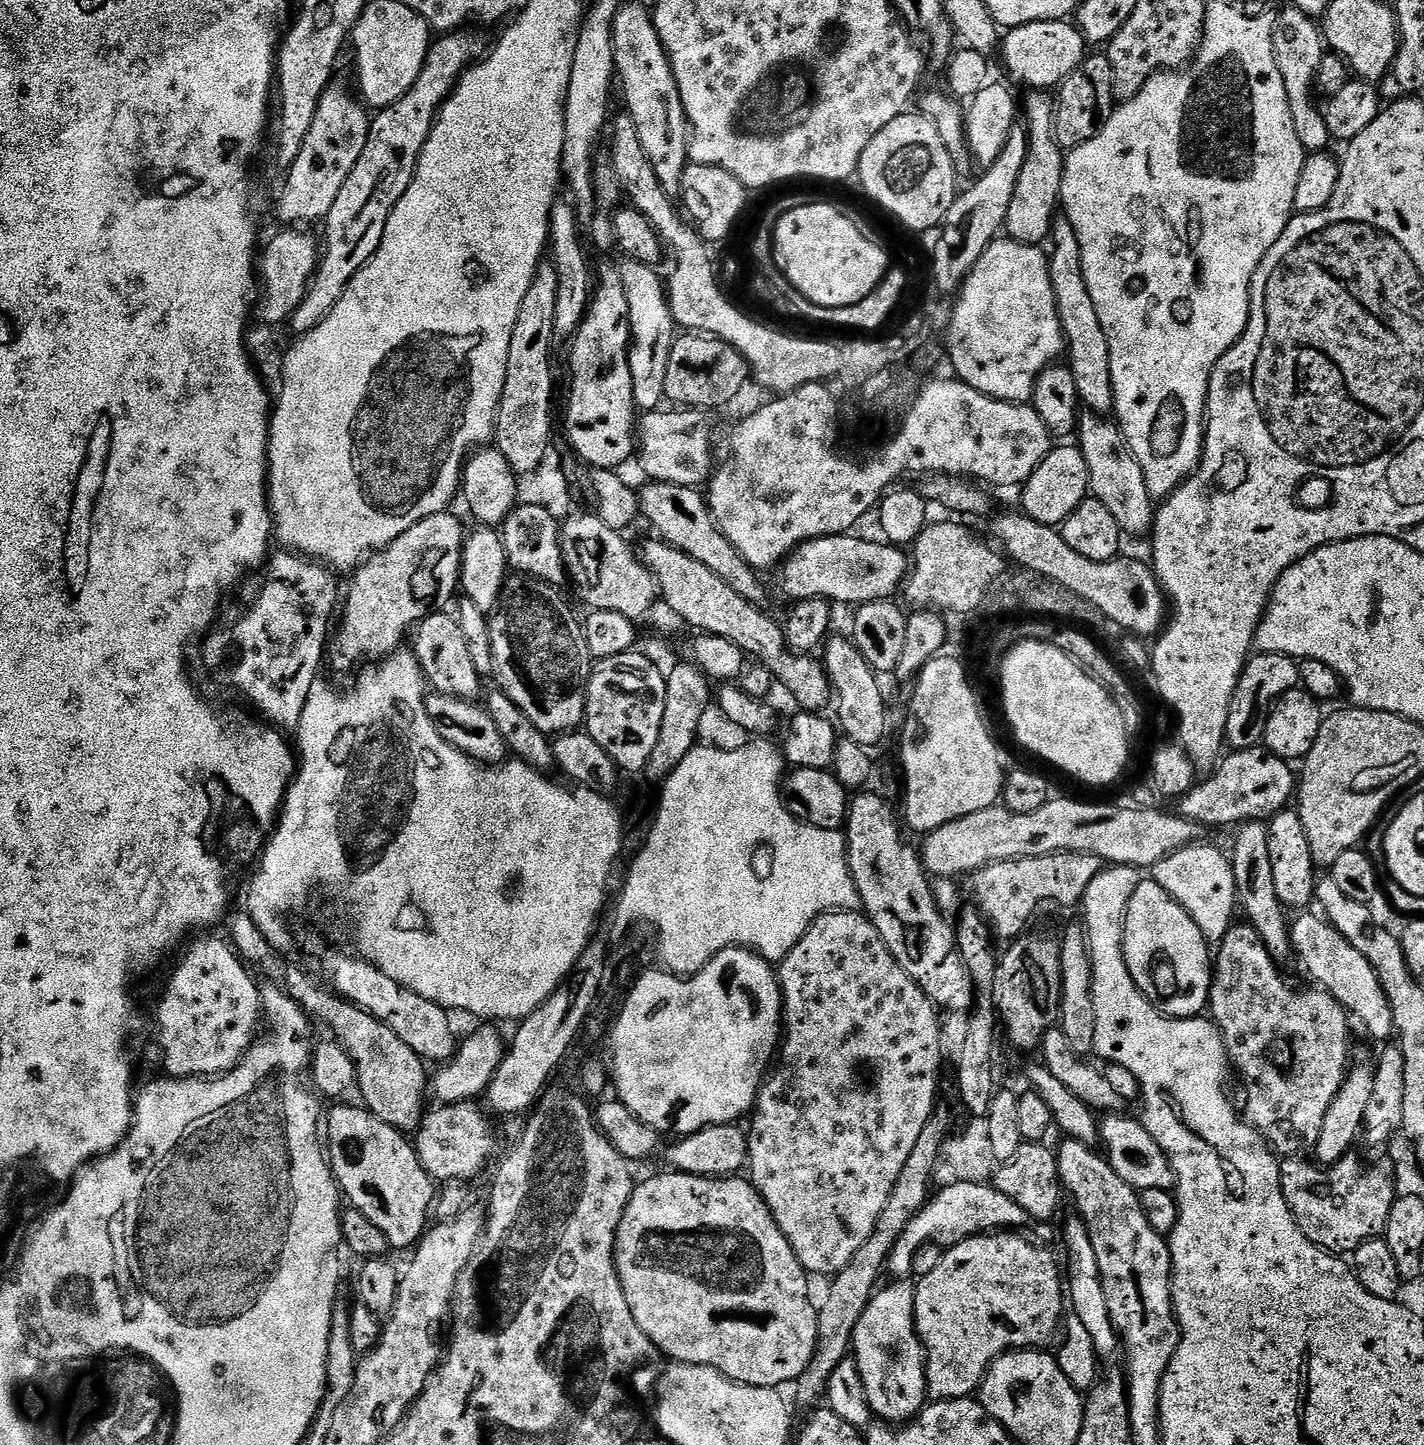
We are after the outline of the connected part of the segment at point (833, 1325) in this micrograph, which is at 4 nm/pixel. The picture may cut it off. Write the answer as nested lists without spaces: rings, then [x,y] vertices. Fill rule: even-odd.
[[[944,1100],[937,1101],[935,1110],[932,1111],[926,1126],[922,1128],[921,1137],[915,1142],[914,1150],[911,1151],[902,1168],[898,1182],[891,1192],[890,1201],[887,1202],[886,1208],[878,1218],[874,1233],[867,1239],[862,1249],[854,1254],[854,1258],[847,1263],[847,1266],[835,1273],[831,1279],[833,1282],[828,1290],[828,1296],[823,1304],[821,1302],[818,1310],[819,1334],[814,1358],[810,1360],[809,1366],[794,1382],[796,1398],[800,1405],[809,1407],[808,1409],[815,1407],[827,1393],[830,1375],[837,1369],[839,1362],[847,1359],[851,1351],[853,1331],[877,1289],[878,1283],[876,1284],[876,1282],[881,1272],[882,1274],[884,1272],[893,1246],[914,1214],[920,1212],[930,1198],[932,1190],[930,1182],[939,1167],[942,1146],[951,1133],[950,1126],[953,1120],[953,1108]]]

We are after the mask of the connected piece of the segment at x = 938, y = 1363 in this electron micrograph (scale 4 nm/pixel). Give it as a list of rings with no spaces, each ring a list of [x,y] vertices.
[[[996,1230],[991,1234],[981,1234],[971,1236],[968,1240],[963,1240],[961,1244],[951,1245],[948,1252],[924,1277],[920,1284],[915,1285],[916,1301],[914,1310],[916,1311],[916,1333],[920,1335],[920,1343],[924,1346],[924,1369],[926,1370],[926,1382],[928,1383],[928,1394],[933,1401],[937,1400],[959,1400],[968,1398],[979,1389],[984,1380],[984,1374],[988,1371],[988,1365],[992,1363],[1001,1353],[1017,1348],[1044,1346],[1052,1335],[1059,1333],[1062,1328],[1062,1321],[1066,1316],[1066,1284],[1062,1279],[1062,1268],[1056,1265],[1056,1256],[1048,1248],[1043,1248],[1040,1244],[1035,1244],[1032,1240],[1027,1240],[1024,1236],[1019,1236],[1016,1230]]]

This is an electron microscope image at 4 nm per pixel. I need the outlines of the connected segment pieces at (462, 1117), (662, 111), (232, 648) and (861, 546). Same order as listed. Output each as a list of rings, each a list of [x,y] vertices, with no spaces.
[[[463,1101],[447,1105],[439,1105],[432,1112],[429,1111],[422,1119],[419,1128],[414,1134],[414,1147],[419,1155],[419,1160],[424,1168],[435,1181],[447,1182],[459,1180],[466,1182],[470,1176],[478,1175],[496,1148],[496,1136],[491,1120],[486,1117],[485,1112],[477,1105],[477,1101]]]
[[[625,2],[613,22],[613,62],[618,84],[624,87],[624,100],[638,130],[642,148],[658,174],[658,180],[670,194],[679,193],[684,169],[690,163],[688,145],[690,125],[685,115],[680,91],[672,73],[672,64],[652,21],[651,11],[640,4]]]
[[[279,550],[280,552],[273,551],[270,559],[266,564],[266,573],[268,572],[268,581],[260,588],[260,593],[256,596],[256,601],[249,606],[248,612],[244,612],[236,621],[233,622],[229,628],[217,627],[215,630],[207,633],[204,644],[204,664],[208,667],[208,672],[221,684],[224,688],[233,688],[236,692],[241,692],[250,703],[256,704],[256,708],[261,712],[259,715],[263,717],[265,721],[271,722],[273,725],[279,726],[281,729],[292,730],[299,729],[300,719],[302,718],[302,712],[306,710],[306,698],[310,698],[310,690],[315,688],[318,683],[318,677],[316,675],[320,672],[320,663],[324,660],[324,647],[329,647],[330,644],[330,630],[328,634],[328,627],[332,624],[332,615],[337,615],[338,606],[336,610],[336,603],[338,605],[342,600],[342,590],[340,594],[340,588],[336,585],[336,579],[338,579],[337,573],[333,569],[323,565],[319,560],[311,559],[307,556],[302,556],[298,552],[291,550]]]
[[[845,534],[842,536],[819,536],[817,540],[808,540],[804,544],[800,544],[795,548],[791,554],[779,565],[778,573],[780,572],[780,588],[789,596],[792,602],[802,601],[806,599],[814,599],[816,597],[824,597],[829,602],[838,602],[859,606],[868,603],[869,600],[887,600],[895,597],[901,591],[902,585],[910,571],[910,560],[906,555],[904,557],[905,549],[889,542],[881,542],[879,544],[876,540],[863,540],[857,534]]]

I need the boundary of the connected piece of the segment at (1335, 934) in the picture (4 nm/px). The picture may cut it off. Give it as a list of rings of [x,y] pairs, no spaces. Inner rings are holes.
[[[1323,915],[1300,916],[1291,925],[1291,933],[1298,936],[1300,948],[1308,962],[1308,968],[1319,987],[1329,991],[1337,1000],[1350,1009],[1368,1027],[1369,1032],[1378,1040],[1388,1042],[1394,1036],[1394,1018],[1390,1010],[1390,1002],[1384,992],[1376,968],[1366,958],[1358,946],[1354,946],[1339,932],[1333,924],[1329,924]]]

